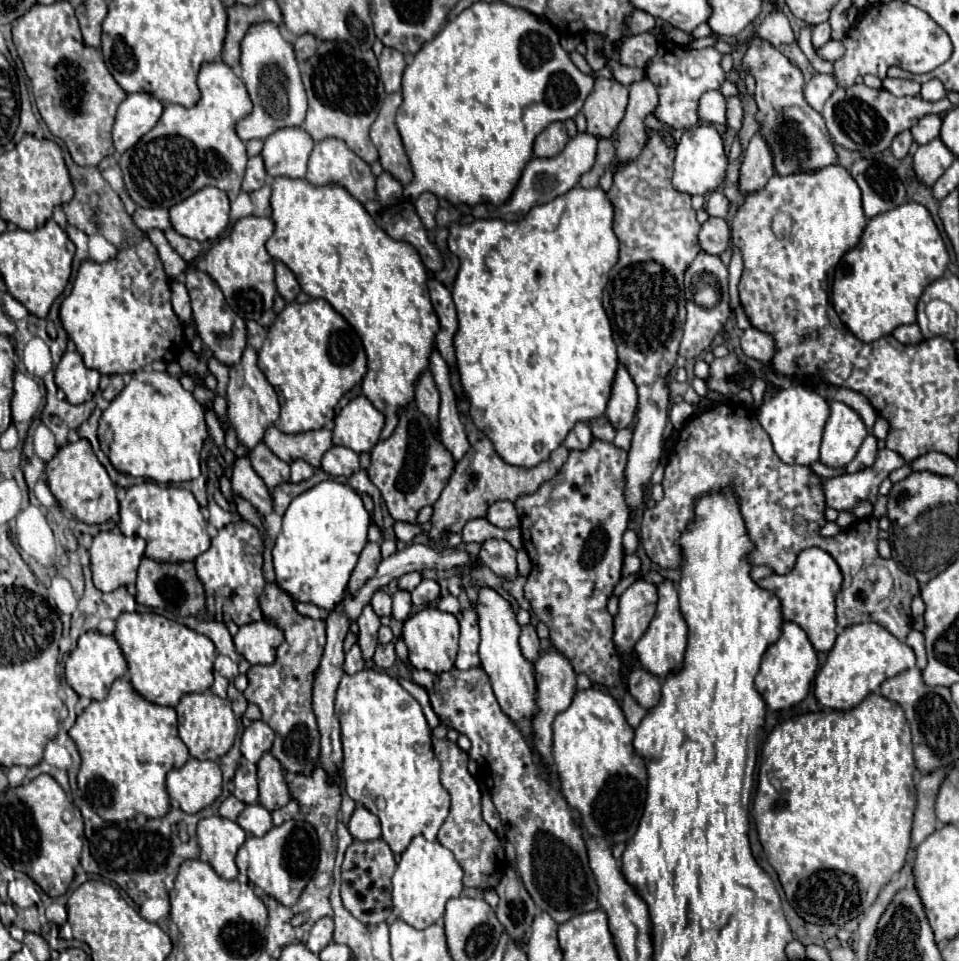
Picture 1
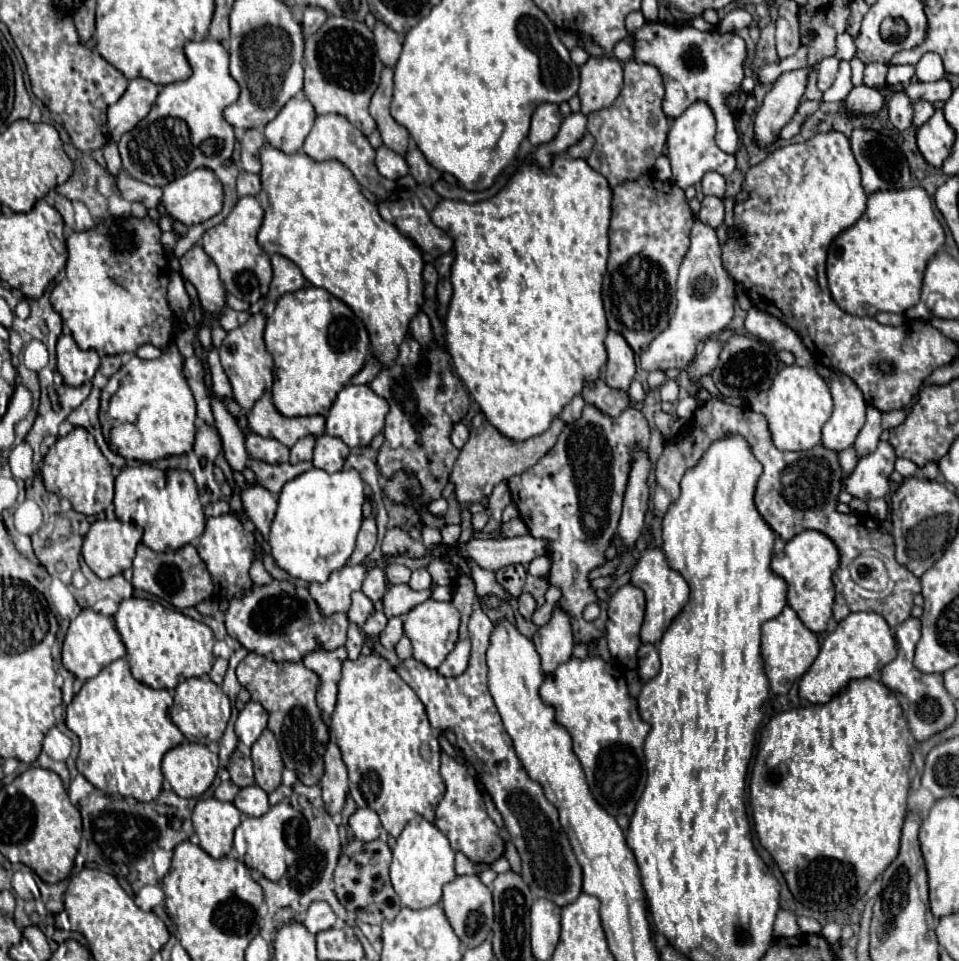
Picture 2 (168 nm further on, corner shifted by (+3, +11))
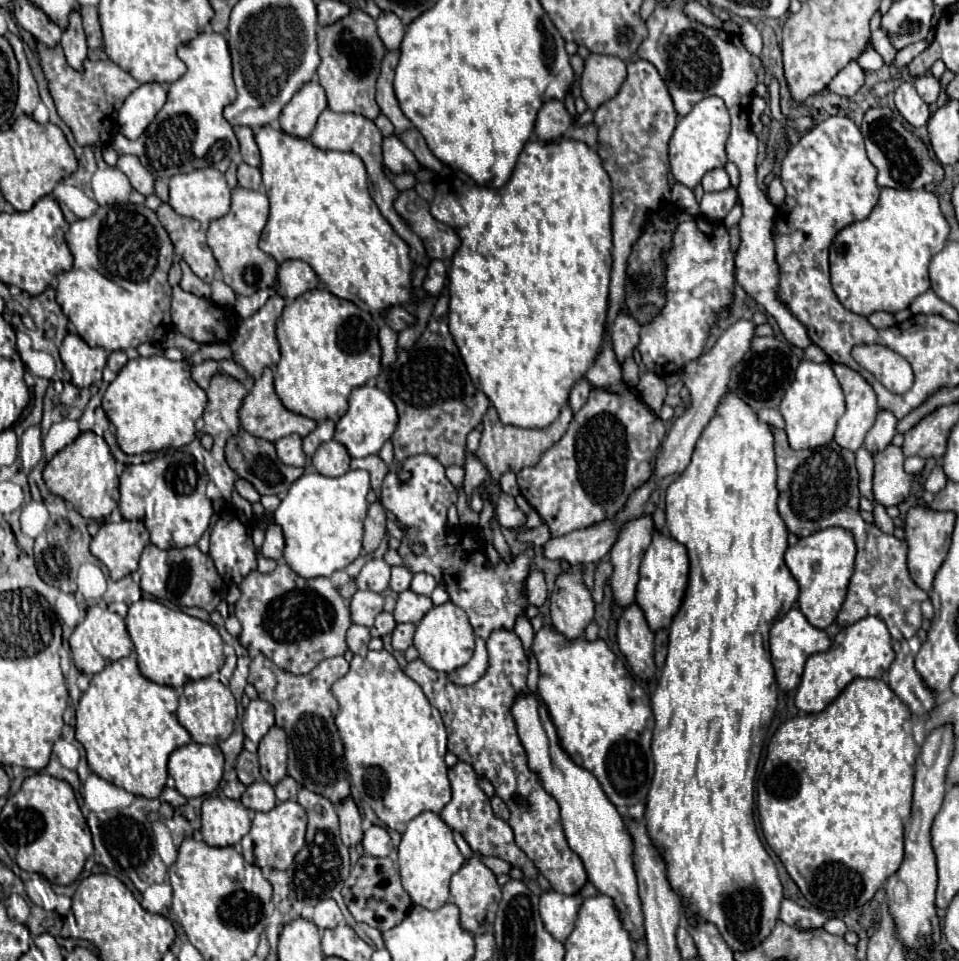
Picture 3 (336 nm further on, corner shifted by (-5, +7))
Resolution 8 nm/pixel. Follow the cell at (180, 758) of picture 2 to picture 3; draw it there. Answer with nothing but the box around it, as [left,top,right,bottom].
[169,741,223,797]

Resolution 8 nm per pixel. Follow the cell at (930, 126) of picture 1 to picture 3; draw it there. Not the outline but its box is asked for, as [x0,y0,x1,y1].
[915,73,941,105]

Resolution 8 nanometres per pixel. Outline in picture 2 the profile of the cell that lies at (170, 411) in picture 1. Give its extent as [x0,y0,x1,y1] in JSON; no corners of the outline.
[99,343,195,461]

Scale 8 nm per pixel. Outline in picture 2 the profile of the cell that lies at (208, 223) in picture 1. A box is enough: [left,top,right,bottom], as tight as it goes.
[161,167,223,225]

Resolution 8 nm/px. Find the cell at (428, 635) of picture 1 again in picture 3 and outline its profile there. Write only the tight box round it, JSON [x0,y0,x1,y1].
[413,601,475,673]

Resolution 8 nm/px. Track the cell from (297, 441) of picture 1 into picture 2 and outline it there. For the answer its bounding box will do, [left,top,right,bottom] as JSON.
[247,391,325,447]

